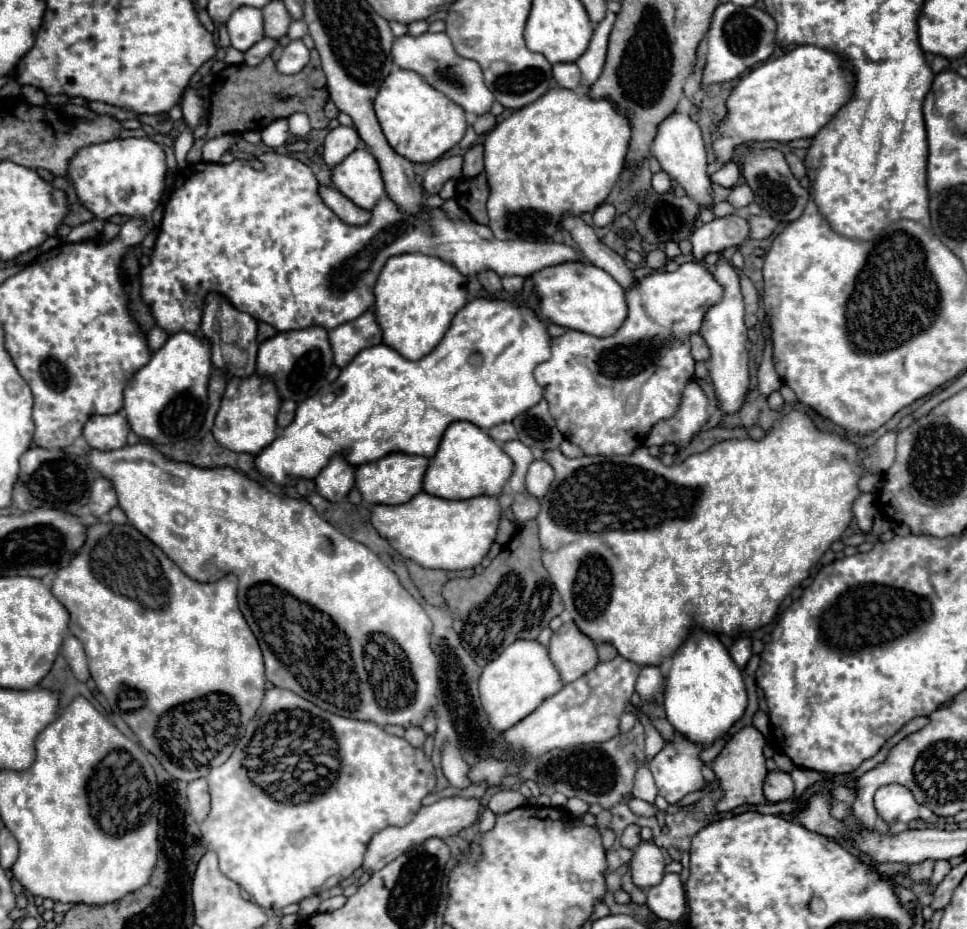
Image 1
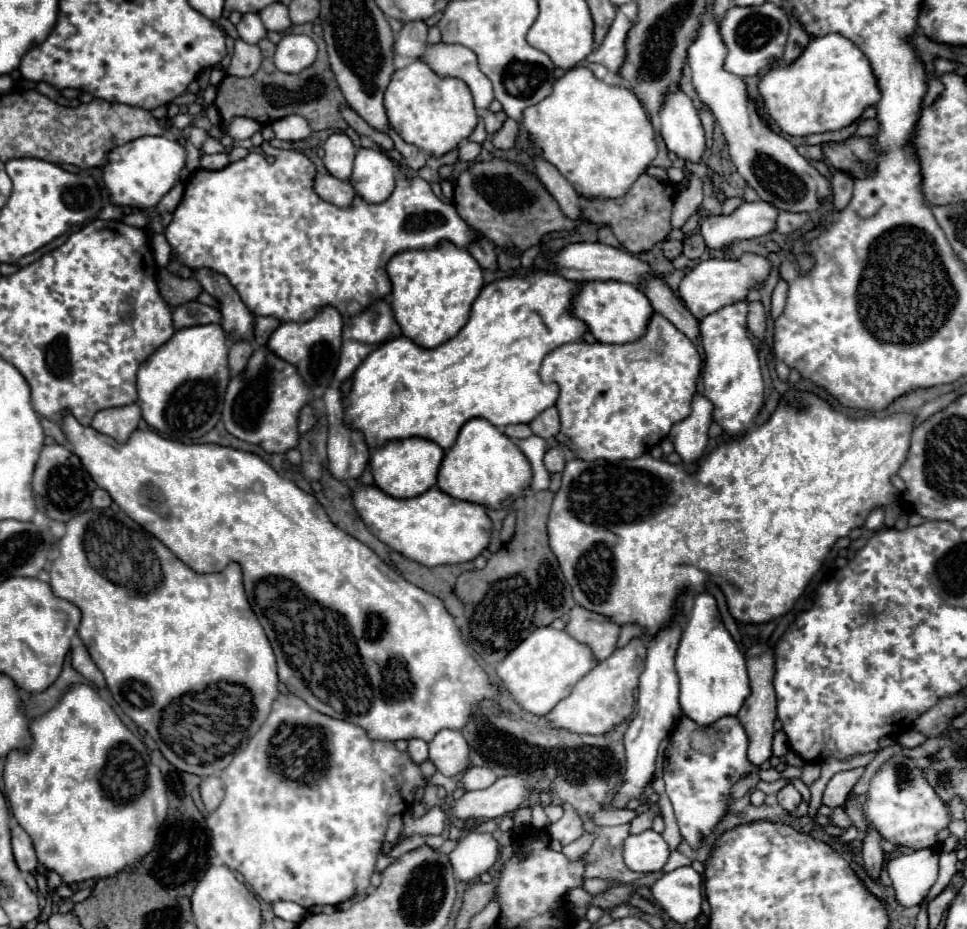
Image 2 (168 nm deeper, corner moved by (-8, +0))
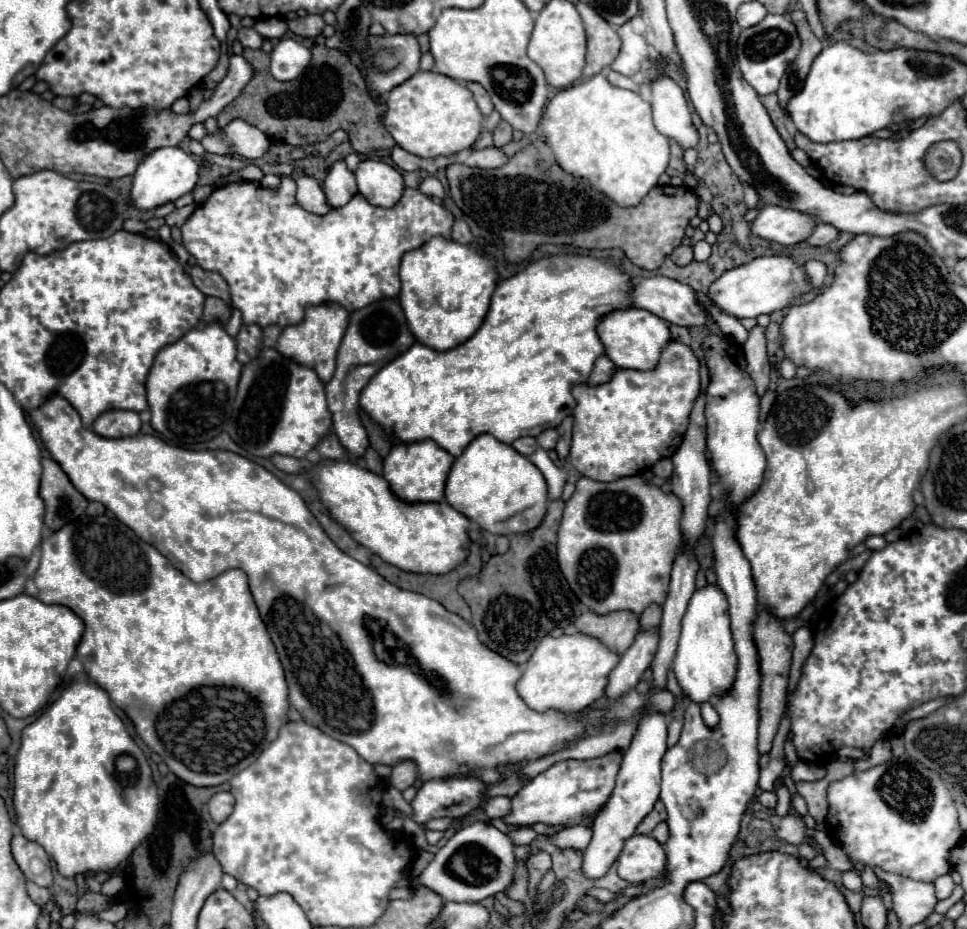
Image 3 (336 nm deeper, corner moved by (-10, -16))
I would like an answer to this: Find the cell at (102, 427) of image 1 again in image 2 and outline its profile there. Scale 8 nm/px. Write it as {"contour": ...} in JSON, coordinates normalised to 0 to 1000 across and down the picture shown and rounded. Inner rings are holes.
{"contour":[[[137,435],[137,437],[103,441],[93,459],[126,478],[143,461],[143,454],[145,454],[145,439],[143,435]]]}

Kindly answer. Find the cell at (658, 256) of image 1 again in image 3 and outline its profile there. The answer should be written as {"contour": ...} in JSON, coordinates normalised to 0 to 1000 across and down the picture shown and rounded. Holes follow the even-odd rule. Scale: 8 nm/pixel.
{"contour":[[[703,263],[701,267],[695,269],[693,278],[695,278],[701,286],[709,286],[709,284],[714,284],[716,278],[718,278],[718,276],[716,276],[716,265],[711,265],[711,263]]]}

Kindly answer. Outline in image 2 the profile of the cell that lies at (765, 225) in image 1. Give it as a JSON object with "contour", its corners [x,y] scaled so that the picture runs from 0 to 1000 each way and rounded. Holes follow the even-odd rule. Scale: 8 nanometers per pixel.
{"contour":[[[807,228],[802,235],[802,250],[805,252],[817,252],[825,248],[831,239],[836,239],[836,230],[821,230],[821,228]]]}

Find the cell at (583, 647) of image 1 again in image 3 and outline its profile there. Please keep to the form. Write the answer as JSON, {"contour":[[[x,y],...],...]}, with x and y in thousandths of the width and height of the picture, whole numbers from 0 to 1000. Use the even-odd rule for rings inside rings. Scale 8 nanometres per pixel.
{"contour":[[[608,657],[596,665],[596,676],[602,682],[623,689],[631,700],[645,704],[662,678],[662,665],[656,659],[641,657],[625,663]]]}

